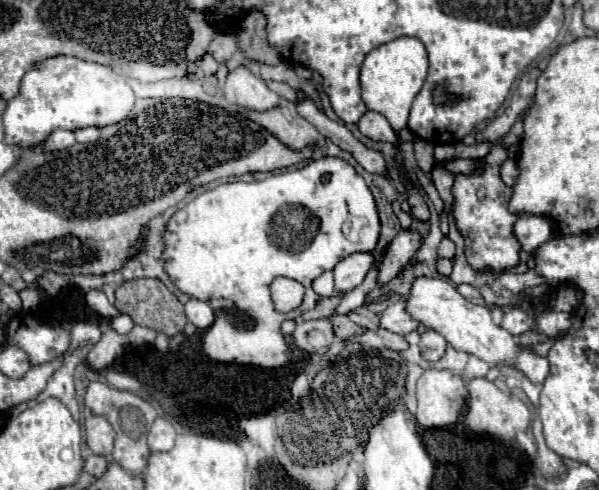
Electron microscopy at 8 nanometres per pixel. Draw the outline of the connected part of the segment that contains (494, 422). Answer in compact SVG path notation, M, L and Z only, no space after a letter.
M474 378L468 382L468 390L470 390L470 408L468 408L468 414L464 418L464 426L468 430L478 432L478 434L490 434L502 442L514 444L516 434L524 432L530 426L532 416L530 416L530 410L526 408L526 404L520 402L518 398L514 398L512 394L502 392L490 380Z

